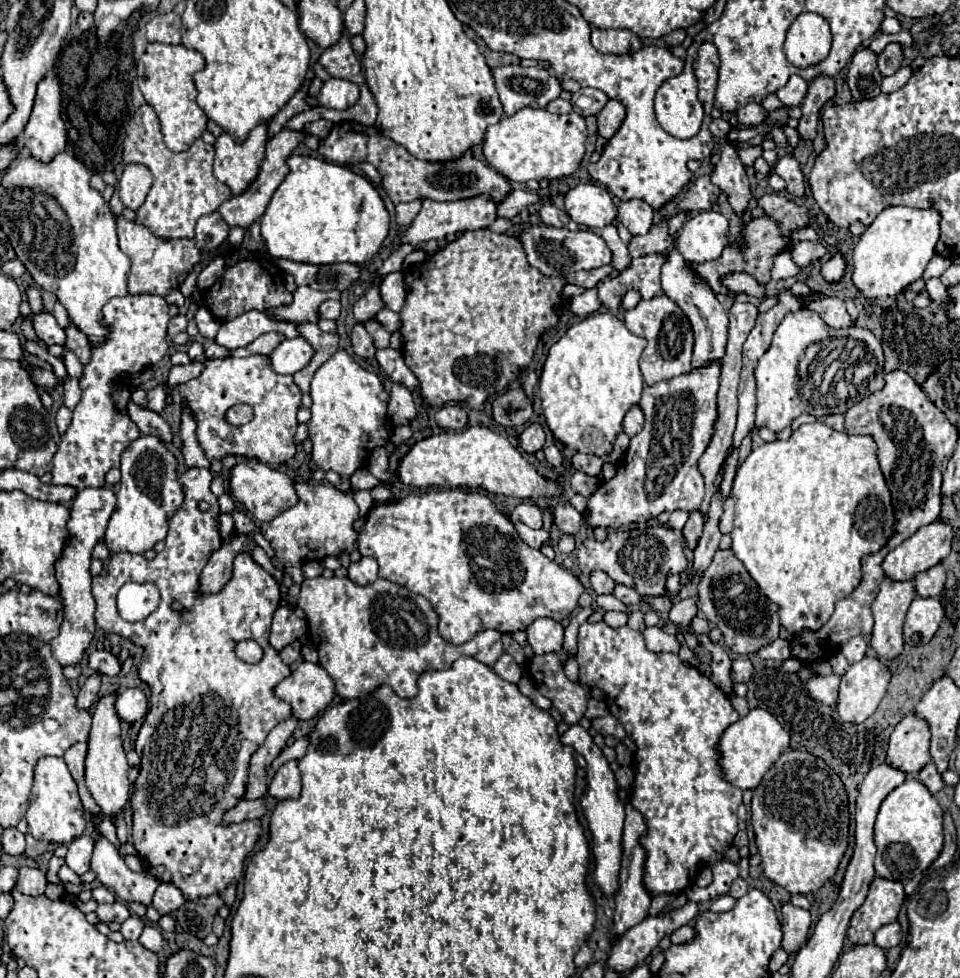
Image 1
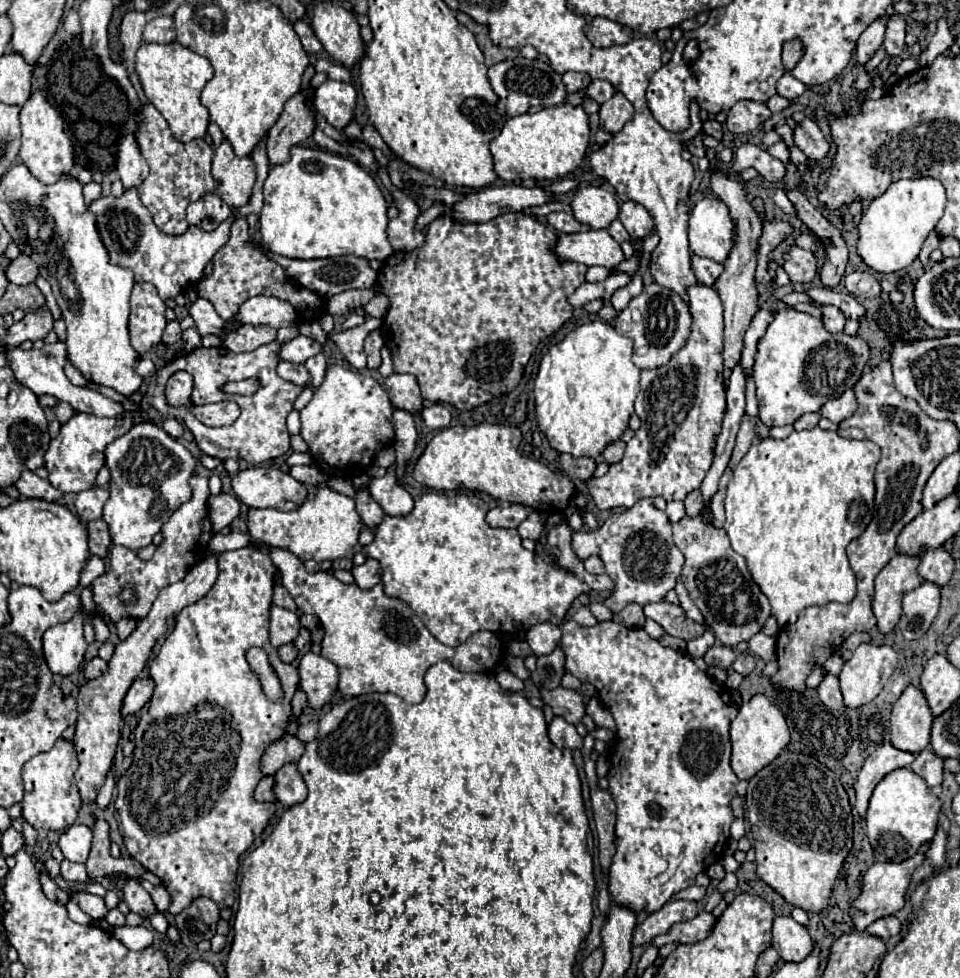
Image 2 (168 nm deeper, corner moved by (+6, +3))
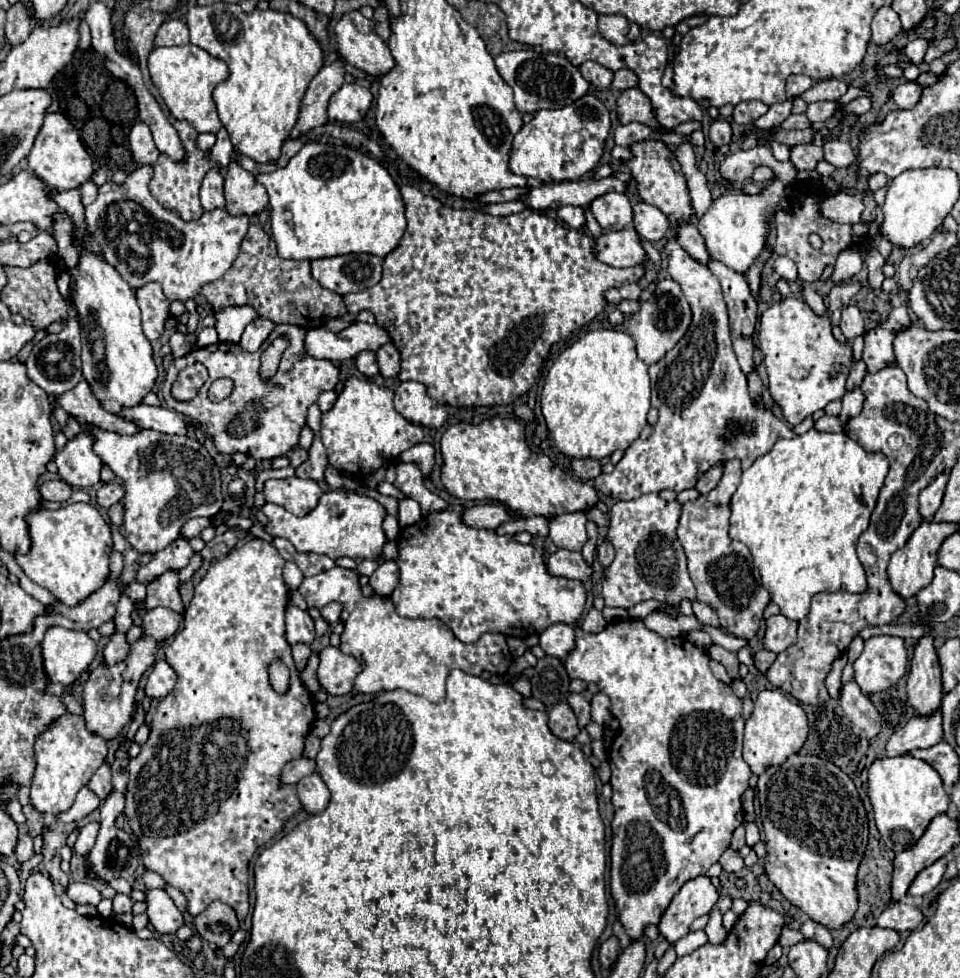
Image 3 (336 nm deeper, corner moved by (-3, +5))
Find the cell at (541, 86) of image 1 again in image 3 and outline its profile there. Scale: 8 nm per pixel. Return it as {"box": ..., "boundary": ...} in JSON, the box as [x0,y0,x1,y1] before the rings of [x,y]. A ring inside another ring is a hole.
{"box":[495,50,589,114],"boundary":[[[535,50],[503,52],[495,58],[497,72],[515,92],[515,106],[521,114],[537,112],[543,108],[563,108],[579,100],[589,90],[589,82],[581,76],[579,68],[573,66],[561,54],[537,54]]]}

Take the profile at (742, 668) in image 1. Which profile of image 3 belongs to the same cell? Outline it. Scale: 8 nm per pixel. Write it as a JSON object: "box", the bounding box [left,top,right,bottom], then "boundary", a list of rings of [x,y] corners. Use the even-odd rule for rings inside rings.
{"box":[755,650,775,672],"boundary":[[[759,650],[757,654],[755,654],[755,666],[757,666],[757,670],[759,672],[767,672],[769,670],[769,666],[775,662],[775,654],[773,652],[769,652],[769,650]]]}

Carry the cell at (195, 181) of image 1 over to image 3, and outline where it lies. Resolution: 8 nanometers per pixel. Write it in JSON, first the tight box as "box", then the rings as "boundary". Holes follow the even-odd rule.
{"box":[149,120,219,220],"boundary":[[[173,120],[173,126],[175,130],[179,132],[179,138],[187,150],[187,158],[185,162],[175,162],[171,158],[167,158],[165,154],[159,156],[157,164],[155,164],[155,176],[149,184],[149,190],[151,194],[167,208],[173,208],[177,210],[177,214],[183,218],[183,220],[199,220],[201,214],[203,214],[203,208],[201,208],[201,202],[199,202],[199,186],[207,174],[207,170],[211,170],[213,166],[219,166],[215,162],[211,162],[207,158],[207,152],[201,152],[197,150],[195,146],[195,140],[197,140],[197,132],[195,128],[189,124],[189,122],[179,122],[179,120]]]}

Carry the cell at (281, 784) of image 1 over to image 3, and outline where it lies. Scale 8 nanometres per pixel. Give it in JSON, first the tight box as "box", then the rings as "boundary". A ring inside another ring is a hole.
{"box":[297,772,331,814],"boundary":[[[317,772],[303,778],[303,782],[297,784],[297,794],[301,798],[303,810],[309,814],[323,812],[331,800],[331,792]]]}

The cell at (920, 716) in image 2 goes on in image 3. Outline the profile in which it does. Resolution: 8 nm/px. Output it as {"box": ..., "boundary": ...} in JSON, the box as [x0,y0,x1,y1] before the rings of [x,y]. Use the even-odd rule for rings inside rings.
{"box":[907,636,941,714],"boundary":[[[923,636],[915,644],[911,670],[907,678],[907,696],[915,714],[931,714],[941,706],[941,668],[933,636]]]}

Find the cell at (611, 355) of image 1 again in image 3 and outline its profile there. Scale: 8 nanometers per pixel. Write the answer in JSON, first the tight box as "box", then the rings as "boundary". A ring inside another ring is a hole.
{"box":[541,330,649,460],"boundary":[[[593,330],[559,354],[551,366],[541,392],[541,410],[555,446],[569,458],[601,460],[615,450],[629,448],[647,424],[649,412],[649,374],[647,366],[637,358],[635,342],[621,330]]]}

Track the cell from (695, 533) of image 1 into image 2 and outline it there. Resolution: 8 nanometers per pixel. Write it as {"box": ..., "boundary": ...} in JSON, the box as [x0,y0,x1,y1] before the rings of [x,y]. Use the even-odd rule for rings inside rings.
{"box":[684,492,702,518],"boundary":[[[690,492],[690,496],[686,496],[686,500],[684,500],[684,506],[686,506],[686,516],[696,518],[702,512],[702,494]]]}

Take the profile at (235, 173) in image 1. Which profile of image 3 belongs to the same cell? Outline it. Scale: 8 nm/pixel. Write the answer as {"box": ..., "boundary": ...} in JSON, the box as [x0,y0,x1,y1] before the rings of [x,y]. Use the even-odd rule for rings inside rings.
{"box":[225,160,267,216],"boundary":[[[235,160],[227,168],[225,176],[225,210],[231,216],[253,216],[261,214],[267,206],[267,192],[265,188],[255,182],[255,176],[247,170],[243,170]]]}

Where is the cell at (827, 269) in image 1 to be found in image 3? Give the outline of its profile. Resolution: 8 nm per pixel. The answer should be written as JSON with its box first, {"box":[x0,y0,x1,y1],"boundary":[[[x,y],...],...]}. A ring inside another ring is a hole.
{"box":[829,282,859,326],"boundary":[[[843,282],[843,284],[835,284],[833,290],[829,292],[829,320],[833,326],[839,326],[839,318],[841,318],[841,310],[845,308],[845,304],[849,302],[849,298],[853,294],[857,294],[859,286],[851,284],[851,282]]]}

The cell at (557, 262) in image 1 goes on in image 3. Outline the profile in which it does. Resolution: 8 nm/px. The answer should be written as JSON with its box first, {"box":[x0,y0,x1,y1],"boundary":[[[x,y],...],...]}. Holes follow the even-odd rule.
{"box":[595,226,647,268],"boundary":[[[633,226],[619,232],[617,230],[605,232],[601,238],[595,240],[595,246],[597,246],[597,258],[603,264],[615,268],[639,266],[647,260],[645,248],[641,246],[641,238]]]}

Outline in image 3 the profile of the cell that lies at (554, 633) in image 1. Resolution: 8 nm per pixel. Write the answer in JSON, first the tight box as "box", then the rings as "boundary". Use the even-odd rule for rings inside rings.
{"box":[541,624,575,660],"boundary":[[[553,624],[541,634],[541,648],[559,660],[565,660],[567,654],[575,648],[575,630],[567,624]]]}

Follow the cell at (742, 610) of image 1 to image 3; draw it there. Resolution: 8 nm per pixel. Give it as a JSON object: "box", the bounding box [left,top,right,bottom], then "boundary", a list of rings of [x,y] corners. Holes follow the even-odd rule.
{"box":[677,496,771,640],"boundary":[[[699,496],[697,500],[683,504],[683,512],[681,512],[679,526],[677,526],[677,538],[685,550],[685,556],[687,556],[687,570],[691,574],[695,588],[697,588],[697,600],[709,604],[717,612],[719,624],[725,630],[729,630],[733,636],[749,640],[757,634],[759,622],[763,620],[763,610],[769,604],[771,596],[761,584],[759,570],[753,566],[753,558],[751,558],[747,546],[743,542],[735,542],[729,538],[729,534],[727,534],[729,514],[731,514],[729,506],[719,506],[719,504],[705,500],[703,496]]]}

